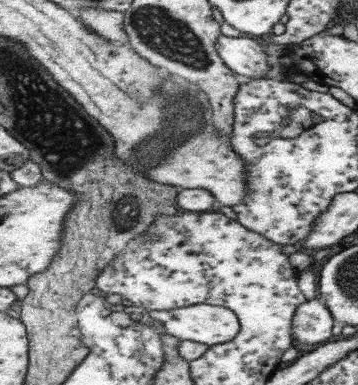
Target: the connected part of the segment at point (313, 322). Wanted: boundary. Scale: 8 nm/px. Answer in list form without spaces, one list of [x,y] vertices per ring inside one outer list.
[[[321,299],[305,300],[293,319],[293,347],[300,344],[322,345],[335,338],[333,325],[337,321]]]

